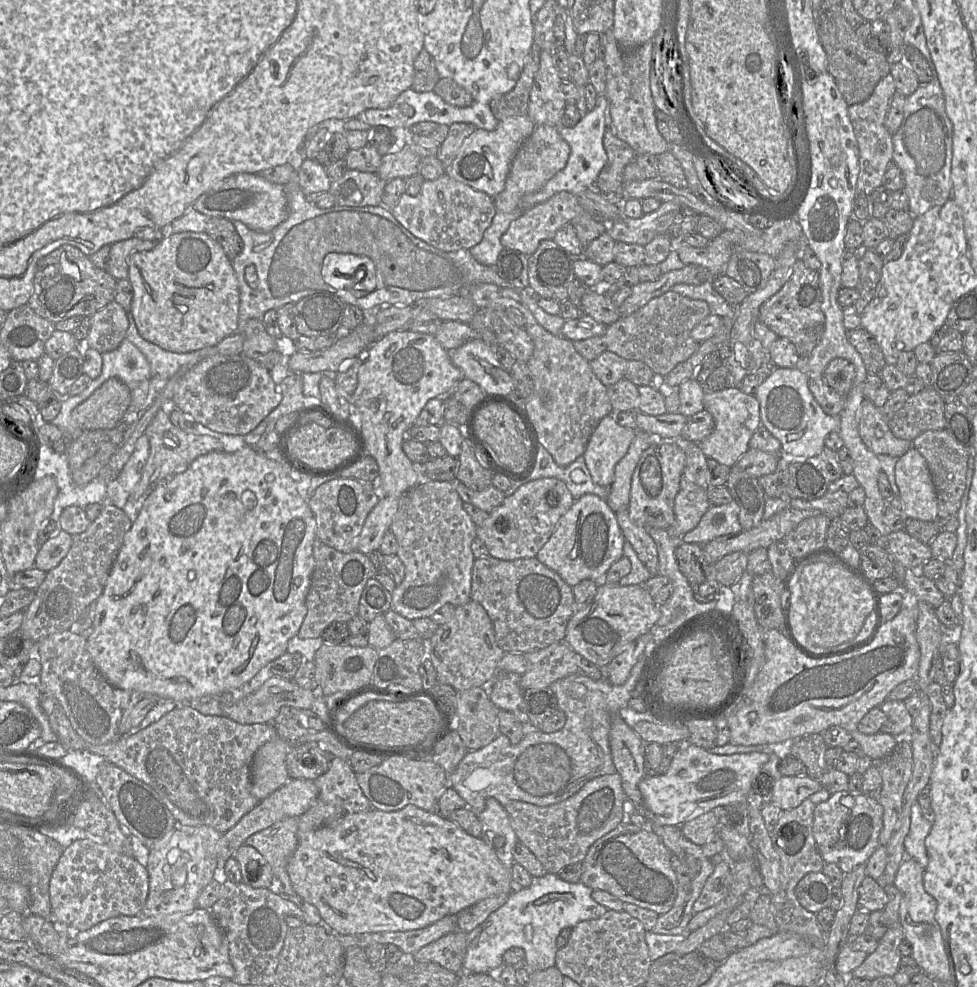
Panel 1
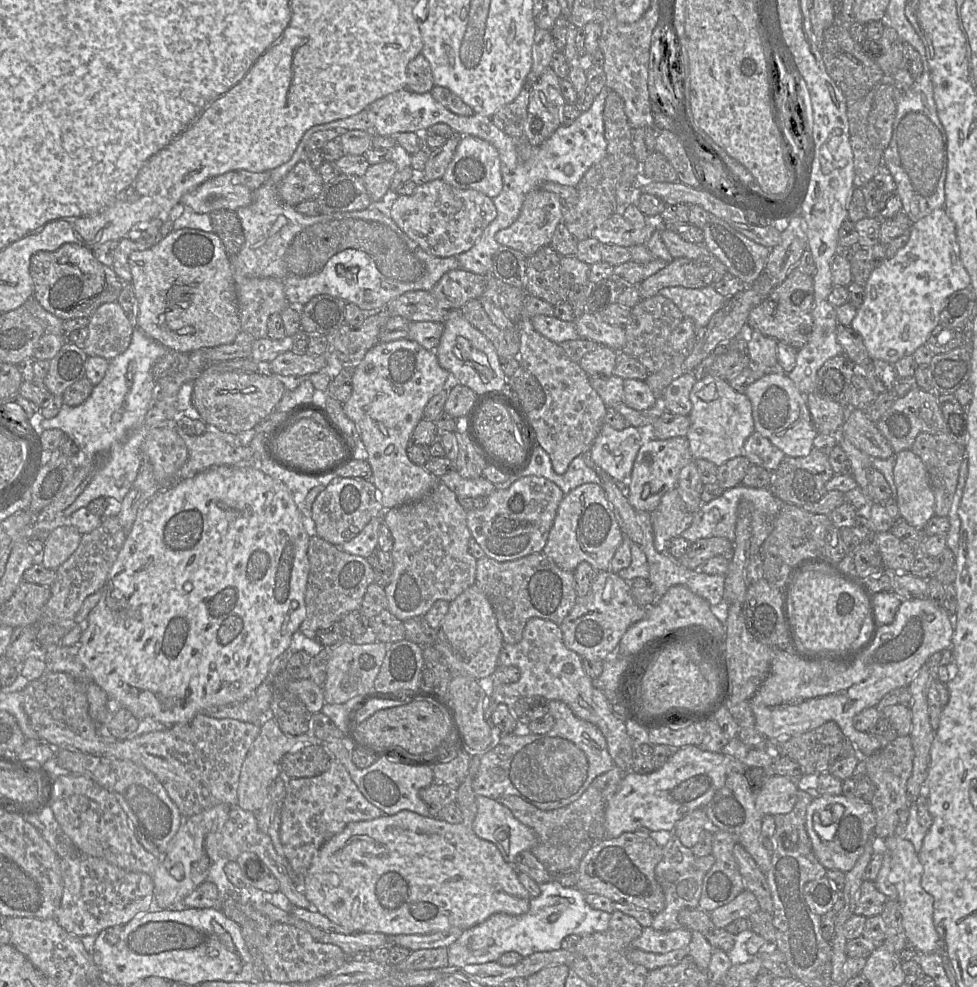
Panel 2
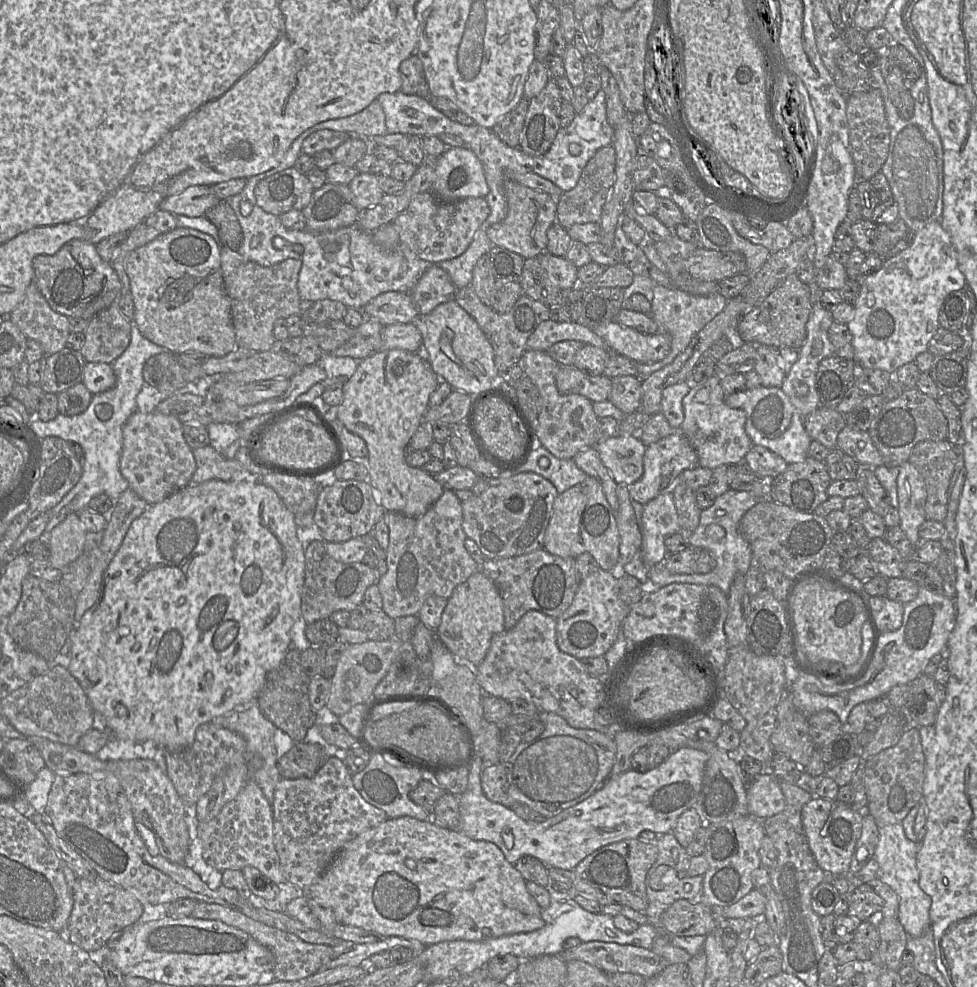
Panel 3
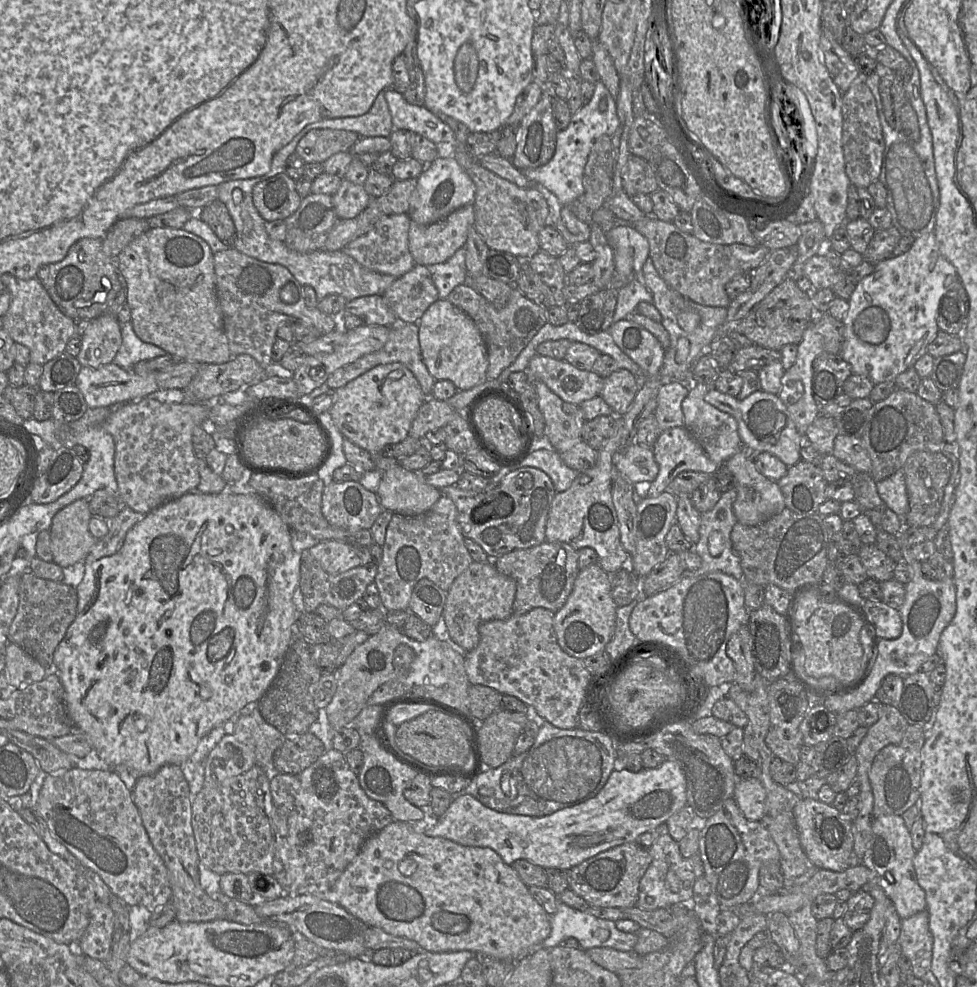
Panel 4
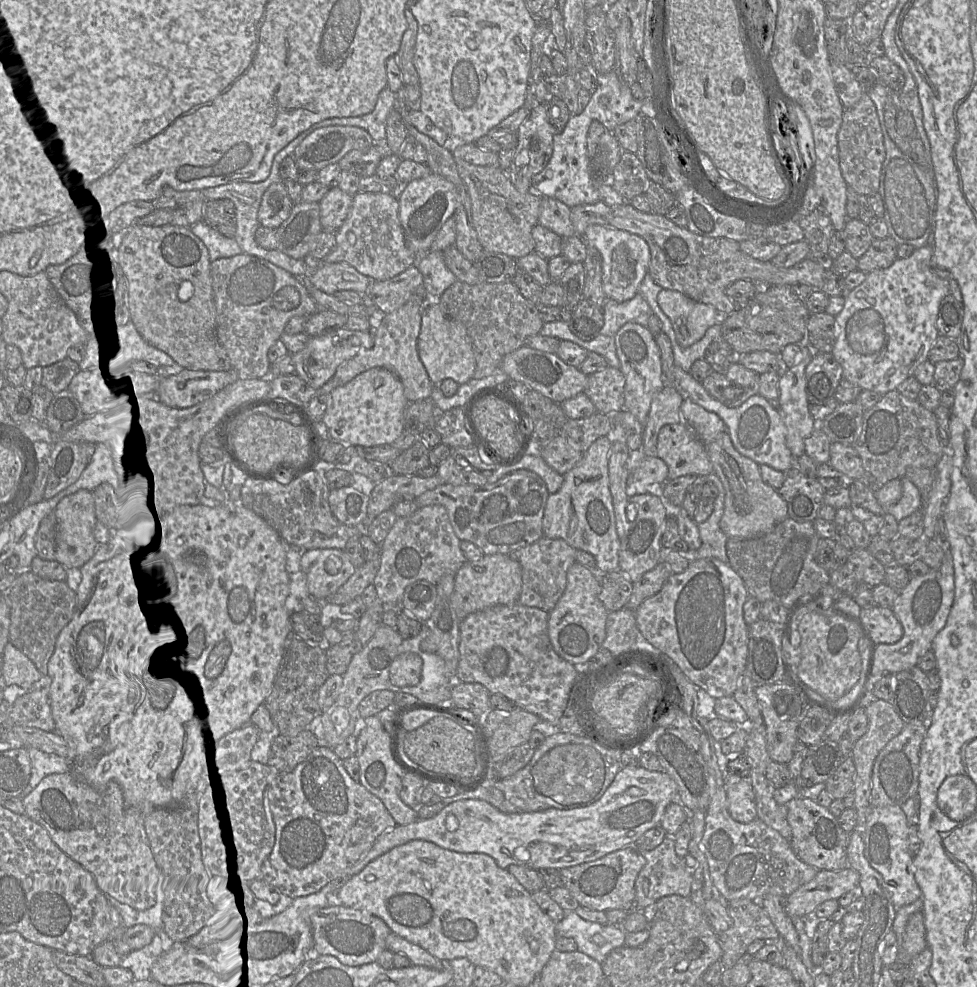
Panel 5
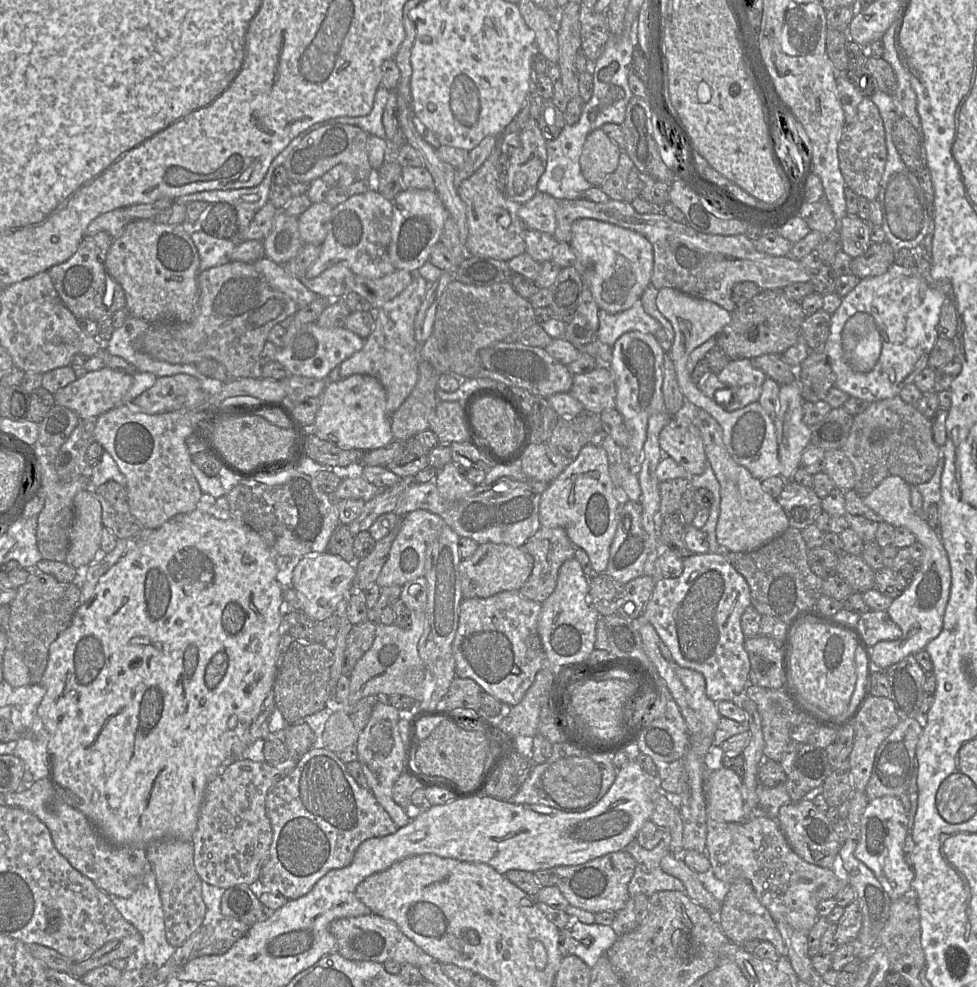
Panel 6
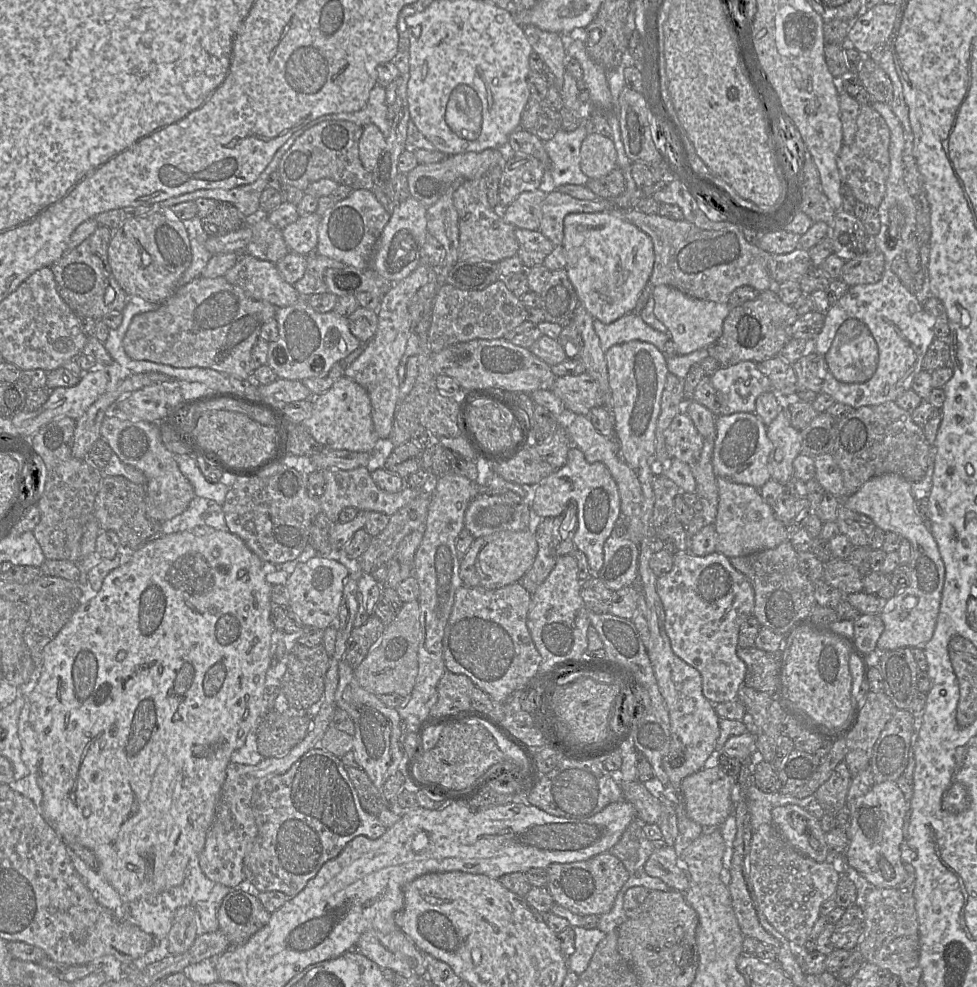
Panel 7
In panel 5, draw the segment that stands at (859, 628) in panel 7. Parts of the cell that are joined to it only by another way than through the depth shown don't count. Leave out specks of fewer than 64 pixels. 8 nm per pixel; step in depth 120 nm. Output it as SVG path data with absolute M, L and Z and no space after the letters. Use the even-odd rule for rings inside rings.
M878 605L862 608L859 621L875 645L896 643L904 633L902 624L891 608Z

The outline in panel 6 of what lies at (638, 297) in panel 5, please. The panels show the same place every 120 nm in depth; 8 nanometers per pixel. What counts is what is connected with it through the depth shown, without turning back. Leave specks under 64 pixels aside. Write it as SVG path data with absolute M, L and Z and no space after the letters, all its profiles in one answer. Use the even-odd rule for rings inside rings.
M640 300L631 308L616 314L600 309L598 320L598 339L611 347L626 332L639 331L655 335L662 328L658 321L645 312Z

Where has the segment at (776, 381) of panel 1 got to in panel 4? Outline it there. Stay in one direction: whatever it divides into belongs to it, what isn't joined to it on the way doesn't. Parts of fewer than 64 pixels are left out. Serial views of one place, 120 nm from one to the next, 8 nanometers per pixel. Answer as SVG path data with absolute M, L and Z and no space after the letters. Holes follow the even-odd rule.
M711 388L704 399L737 421L739 436L744 447L751 454L768 452L780 459L787 467L791 467L801 460L800 450L805 443L804 437L798 433L791 414L778 395L760 390L743 400L739 400L737 397Z

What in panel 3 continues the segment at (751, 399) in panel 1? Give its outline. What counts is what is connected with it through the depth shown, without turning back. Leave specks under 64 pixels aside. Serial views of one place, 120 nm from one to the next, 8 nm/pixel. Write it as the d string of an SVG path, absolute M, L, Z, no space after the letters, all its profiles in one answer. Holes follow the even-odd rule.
M716 374L702 384L692 384L691 390L683 399L684 421L679 430L694 449L699 466L711 470L723 465L743 463L753 446L745 429L745 412L725 403L721 376Z

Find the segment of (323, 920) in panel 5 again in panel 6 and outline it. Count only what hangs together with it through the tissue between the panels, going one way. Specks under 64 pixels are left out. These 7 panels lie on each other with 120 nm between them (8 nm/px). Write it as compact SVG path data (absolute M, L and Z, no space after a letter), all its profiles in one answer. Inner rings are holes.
M373 913L334 920L329 930L337 941L337 953L349 960L382 964L392 960L398 964L409 963L417 968L435 960L403 934L394 921Z

